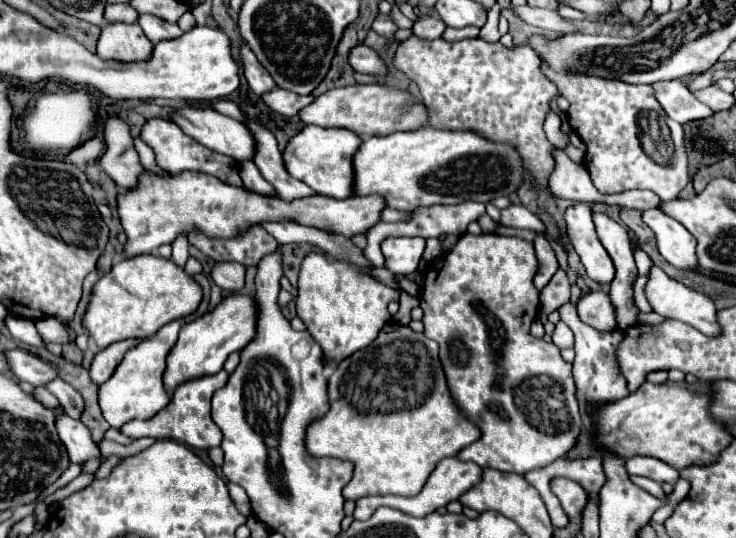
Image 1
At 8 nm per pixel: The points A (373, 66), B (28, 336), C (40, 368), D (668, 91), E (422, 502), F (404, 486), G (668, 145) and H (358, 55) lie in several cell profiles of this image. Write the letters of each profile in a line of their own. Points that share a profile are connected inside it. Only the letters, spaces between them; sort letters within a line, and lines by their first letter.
A H
B
C
D
E
F
G

